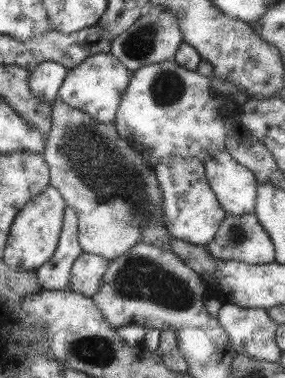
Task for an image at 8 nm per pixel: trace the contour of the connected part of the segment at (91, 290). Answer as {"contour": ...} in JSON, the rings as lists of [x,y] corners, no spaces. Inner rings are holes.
{"contour":[[[83,251],[73,264],[70,290],[92,298],[102,287],[102,279],[108,270],[109,263],[108,260],[98,255]]]}

